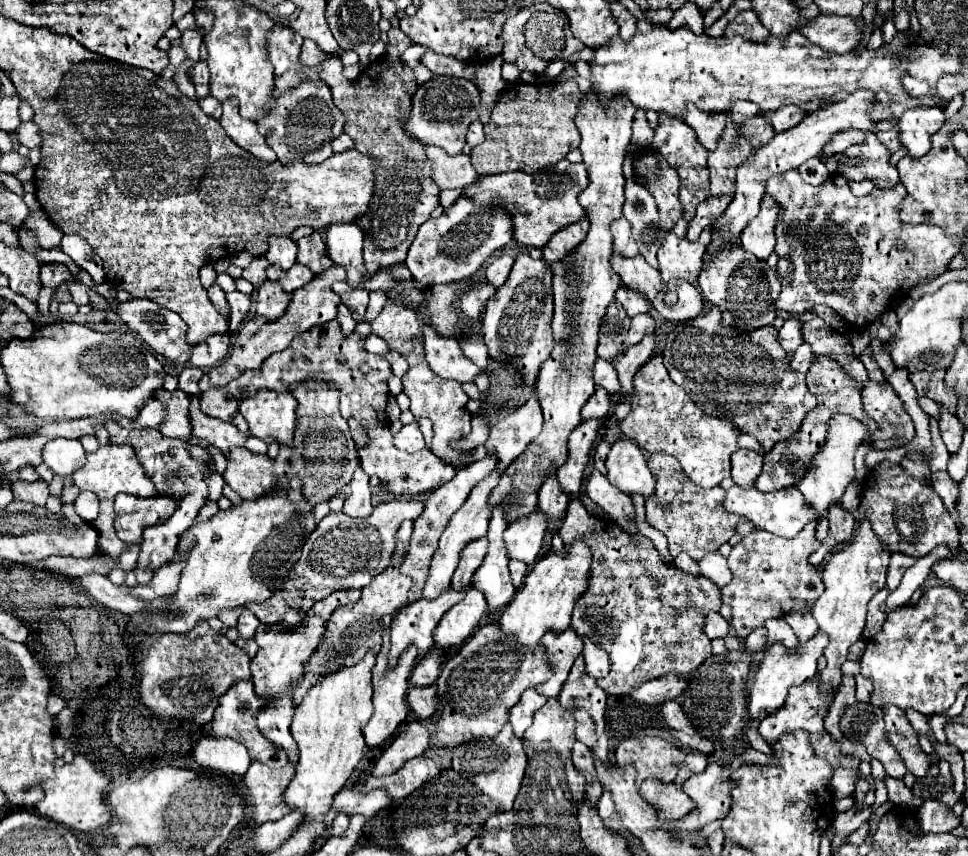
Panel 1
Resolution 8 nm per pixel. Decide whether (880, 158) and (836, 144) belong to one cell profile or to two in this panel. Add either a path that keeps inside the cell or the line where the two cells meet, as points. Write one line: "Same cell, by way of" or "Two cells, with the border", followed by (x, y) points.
Two cells, with the border (821, 157), (834, 156), (836, 153), (844, 152), (852, 145), (864, 143), (867, 132)

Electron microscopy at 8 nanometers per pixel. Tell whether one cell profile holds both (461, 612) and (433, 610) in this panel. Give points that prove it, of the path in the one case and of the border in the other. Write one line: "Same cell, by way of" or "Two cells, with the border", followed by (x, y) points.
Two cells, with the border (435, 648), (435, 630), (439, 626), (441, 618), (443, 618), (444, 613), (448, 609), (451, 609), (456, 603), (464, 599), (468, 589)

